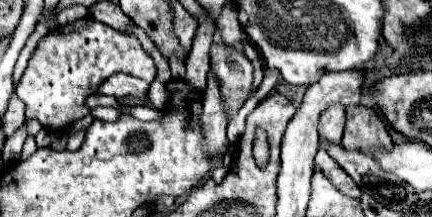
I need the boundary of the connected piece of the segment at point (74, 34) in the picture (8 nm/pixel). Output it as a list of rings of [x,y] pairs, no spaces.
[[[84,17],[74,23],[56,27],[38,41],[34,55],[28,61],[26,73],[16,87],[16,95],[26,105],[26,119],[38,119],[50,131],[68,131],[70,125],[90,113],[86,99],[96,95],[96,89],[106,77],[124,71],[140,79],[156,79],[156,65],[136,37],[118,33],[116,29]]]

